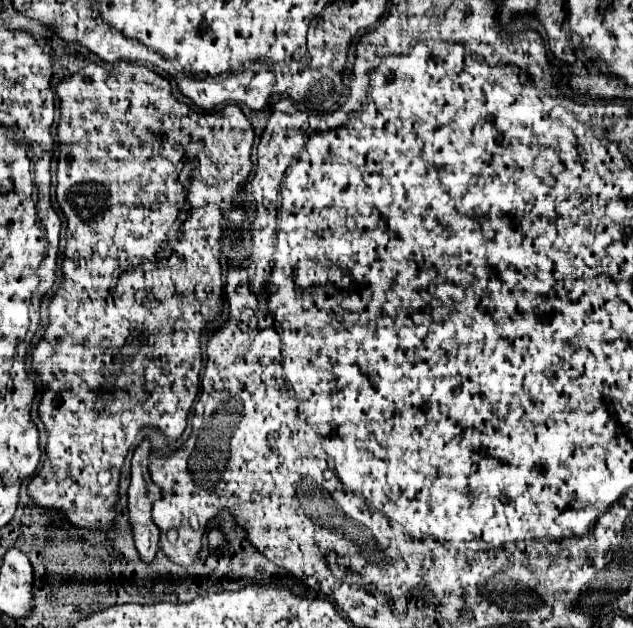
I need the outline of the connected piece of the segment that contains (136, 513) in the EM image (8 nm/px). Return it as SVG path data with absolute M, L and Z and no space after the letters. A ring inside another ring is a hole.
M144 438L136 446L134 458L132 458L132 482L130 482L130 488L128 488L128 510L130 510L130 524L132 524L136 548L142 556L142 560L146 564L152 564L152 560L154 560L158 548L160 548L160 528L152 522L152 504L162 498L162 490L150 478L148 456L150 456L150 438Z

